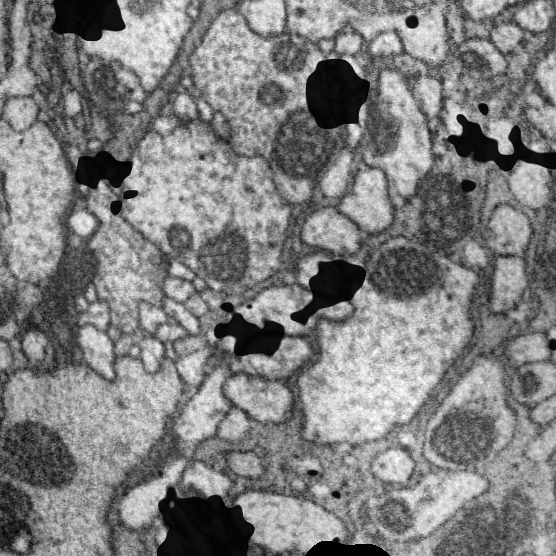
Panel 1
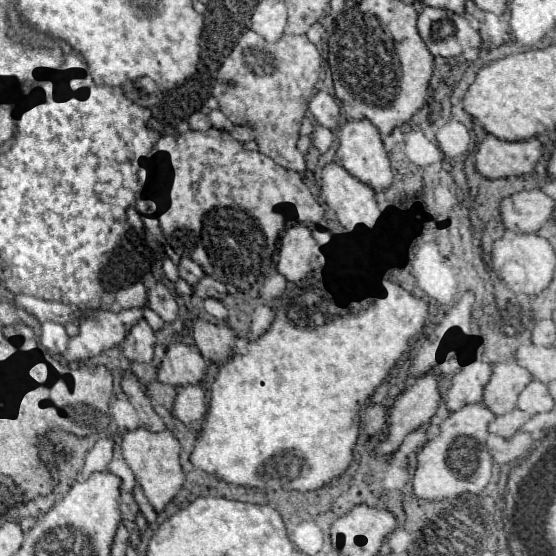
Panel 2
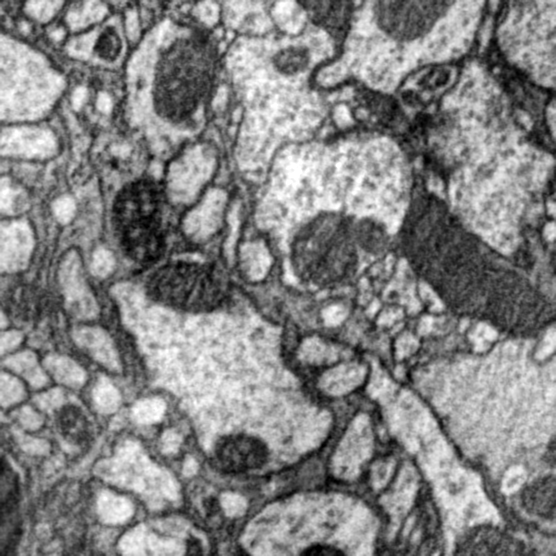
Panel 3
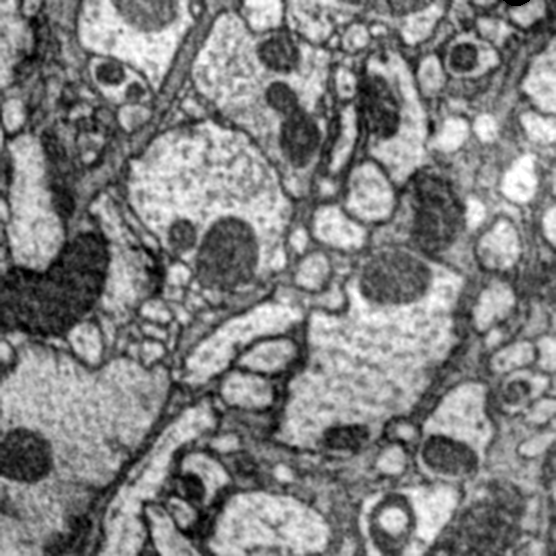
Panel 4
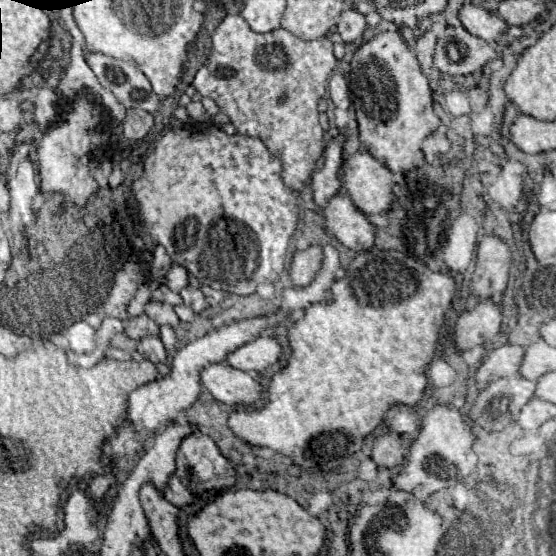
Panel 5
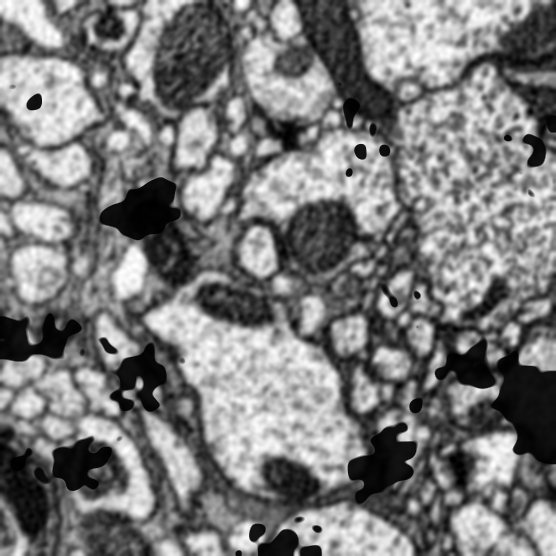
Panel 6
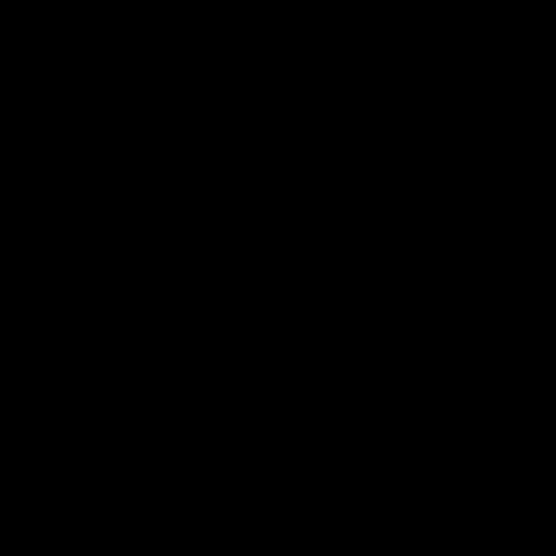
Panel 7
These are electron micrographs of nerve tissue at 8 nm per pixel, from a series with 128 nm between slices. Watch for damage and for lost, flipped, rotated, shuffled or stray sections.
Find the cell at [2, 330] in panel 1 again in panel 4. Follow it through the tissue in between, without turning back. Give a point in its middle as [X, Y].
[69, 430]

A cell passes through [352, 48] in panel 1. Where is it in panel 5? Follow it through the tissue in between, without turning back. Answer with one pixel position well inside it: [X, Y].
[352, 24]

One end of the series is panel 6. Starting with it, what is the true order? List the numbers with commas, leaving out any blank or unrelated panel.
6, 2, 3, 5, 4, 1

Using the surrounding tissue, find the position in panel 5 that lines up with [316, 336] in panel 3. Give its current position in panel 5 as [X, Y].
[239, 336]

